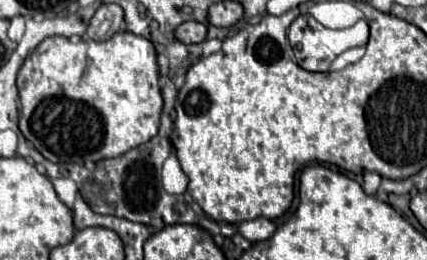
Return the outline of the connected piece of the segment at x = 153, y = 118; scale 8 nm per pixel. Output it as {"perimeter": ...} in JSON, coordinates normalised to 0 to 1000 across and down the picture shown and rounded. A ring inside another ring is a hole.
{"perimeter":[[[272,123],[258,154],[159,154],[145,138],[108,146],[56,231],[42,277],[47,362],[47,508],[117,623],[230,623],[281,600],[323,554],[361,531],[375,477],[379,369],[370,331],[370,246],[361,169],[309,123]]]}

